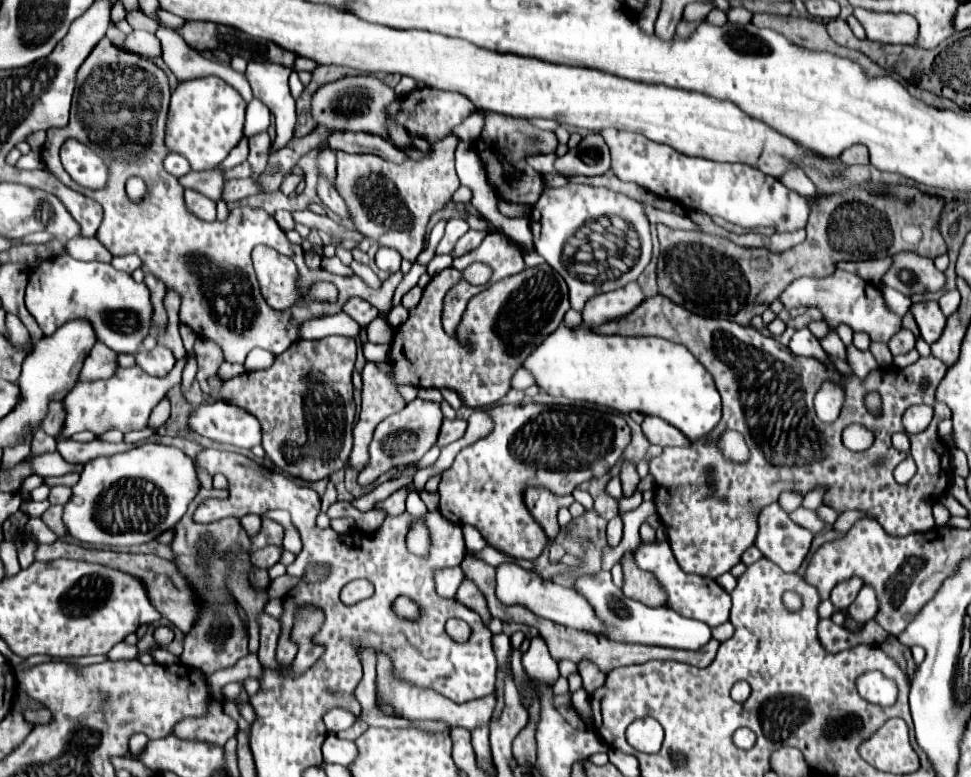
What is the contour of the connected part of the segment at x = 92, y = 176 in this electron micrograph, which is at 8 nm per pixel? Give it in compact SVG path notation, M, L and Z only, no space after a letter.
M69 139L61 147L61 163L65 171L83 187L99 189L105 187L107 167L105 163L83 143Z

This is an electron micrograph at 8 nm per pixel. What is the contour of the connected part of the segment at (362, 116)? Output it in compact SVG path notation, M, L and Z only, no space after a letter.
M369 75L345 77L317 89L317 93L313 95L313 117L317 125L327 125L337 131L349 129L349 131L369 131L377 135L387 135L385 107L395 99L397 99L395 91L375 77Z

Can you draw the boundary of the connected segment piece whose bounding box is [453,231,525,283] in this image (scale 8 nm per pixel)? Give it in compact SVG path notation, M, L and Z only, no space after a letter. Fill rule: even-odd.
M491 231L477 249L465 253L463 257L457 257L453 261L453 267L463 271L471 263L485 263L491 267L493 275L489 283L501 281L509 275L517 275L525 269L523 249L519 247L519 243L515 243L513 239L509 239L499 231Z

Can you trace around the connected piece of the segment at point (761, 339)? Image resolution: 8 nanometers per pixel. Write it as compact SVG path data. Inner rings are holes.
M655 295L645 299L629 315L607 321L591 331L633 337L657 335L681 343L715 377L715 385L723 399L723 417L719 425L707 437L699 437L687 447L663 449L663 453L649 465L649 471L657 481L657 515L683 571L717 579L735 567L741 561L743 551L753 545L759 509L775 503L783 491L807 495L815 487L825 487L823 505L835 511L861 511L895 537L929 531L935 525L931 505L947 491L953 479L949 449L937 433L939 421L951 417L947 405L935 403L935 389L947 371L943 361L929 355L903 369L875 369L865 379L857 375L841 375L845 377L843 387L847 391L841 417L835 423L819 423L813 409L813 397L819 383L831 379L829 375L833 375L833 371L819 359L793 355L789 347L773 337L761 335L753 327L743 327L725 319L699 317L677 303L671 303L663 295ZM923 377L931 381L927 391L921 391L919 387ZM871 389L881 393L881 419L871 417L863 405L863 397ZM919 403L935 409L933 421L923 433L909 435L909 453L899 451L893 447L891 435L903 433L901 415L907 407ZM851 423L861 423L875 431L875 443L863 453L849 451L841 443L841 431ZM725 429L735 429L747 439L747 445L751 447L751 463L747 463L747 467L731 467L731 463L723 463L719 451L715 451L715 439ZM879 457L885 457L885 465L875 467ZM907 457L915 461L917 473L909 483L901 485L895 481L893 469ZM707 471L713 473L709 485L705 481Z

